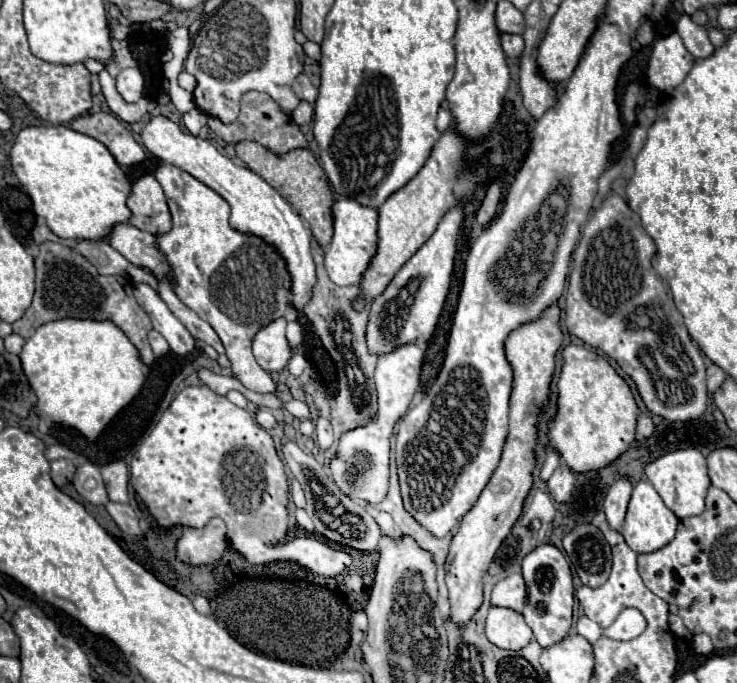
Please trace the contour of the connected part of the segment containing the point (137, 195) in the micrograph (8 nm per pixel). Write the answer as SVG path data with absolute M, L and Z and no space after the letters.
M144 175L132 185L128 209L132 211L128 223L142 231L168 233L172 229L172 217L164 199L164 191L154 175Z

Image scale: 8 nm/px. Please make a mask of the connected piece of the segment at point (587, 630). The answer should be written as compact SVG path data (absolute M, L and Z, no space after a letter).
M582 615L582 617L578 619L576 629L578 629L578 633L580 633L582 637L586 637L590 643L596 643L596 641L598 641L598 637L602 635L600 625L598 625L598 623L594 623L594 621L590 621L586 615Z

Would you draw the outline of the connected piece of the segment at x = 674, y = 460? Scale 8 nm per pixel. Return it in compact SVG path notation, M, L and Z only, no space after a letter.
M688 447L688 449L678 449L672 453L666 453L660 459L648 463L644 471L646 471L648 481L654 485L654 489L666 503L666 507L678 519L694 517L704 511L704 499L706 499L706 493L710 487L710 477L708 477L708 469L706 469L706 457L698 449Z

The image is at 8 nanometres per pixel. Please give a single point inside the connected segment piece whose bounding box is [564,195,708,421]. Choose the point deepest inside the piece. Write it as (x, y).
(616, 302)

